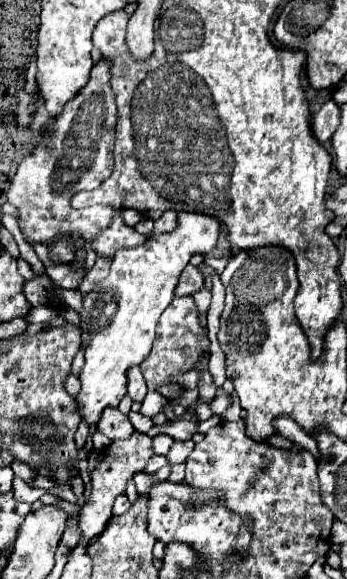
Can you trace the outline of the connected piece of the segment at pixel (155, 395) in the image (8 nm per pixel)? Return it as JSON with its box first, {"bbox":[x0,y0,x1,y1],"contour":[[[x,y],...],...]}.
{"bbox":[139,391,167,417],"contour":[[[148,391],[139,412],[145,416],[153,417],[161,412],[163,404],[167,401],[156,391]]]}

